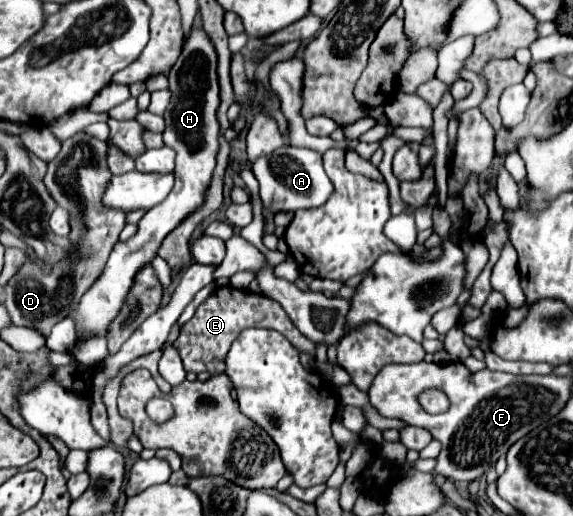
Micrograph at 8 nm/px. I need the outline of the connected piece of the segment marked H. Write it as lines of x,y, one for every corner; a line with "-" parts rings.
192,29
190,39
184,45
182,55
178,57
176,65
172,67
168,81
170,81
170,105
164,113
166,129
164,129
164,143
176,151
176,183
170,195
158,203
156,207
148,209
148,213
138,223
138,231
128,241
118,241
110,253
110,259
102,271
102,275
94,281
94,285
82,295
76,311
76,329
78,337
86,335
106,335
108,323
116,317
118,309
124,303
124,297
132,285
132,279
140,267
150,263
156,257
156,251
162,239
192,211
198,209
204,201
206,187
210,183
216,153
218,153
218,121
216,109
220,105
218,97
218,75
216,75
216,51
212,41
204,31

